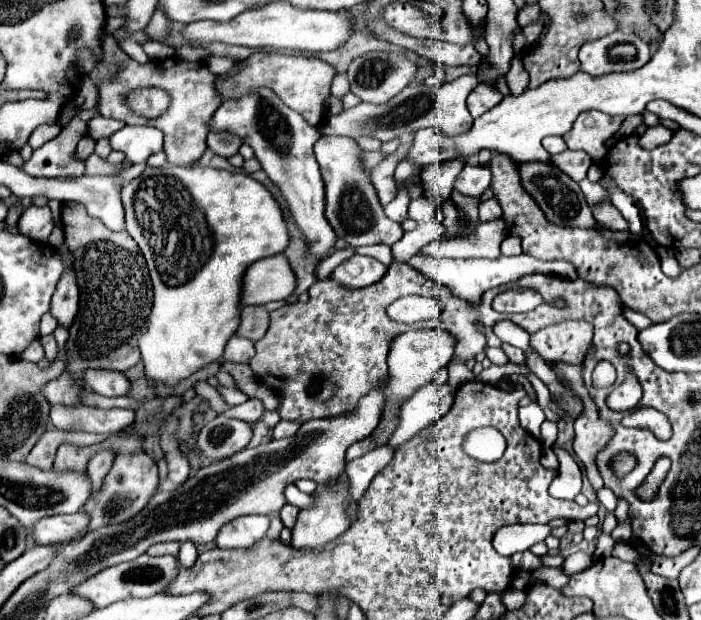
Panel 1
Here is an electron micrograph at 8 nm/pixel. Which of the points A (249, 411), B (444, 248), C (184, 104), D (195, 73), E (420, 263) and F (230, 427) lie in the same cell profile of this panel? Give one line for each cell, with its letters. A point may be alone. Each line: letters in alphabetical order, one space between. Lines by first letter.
A
B
C D
E
F

